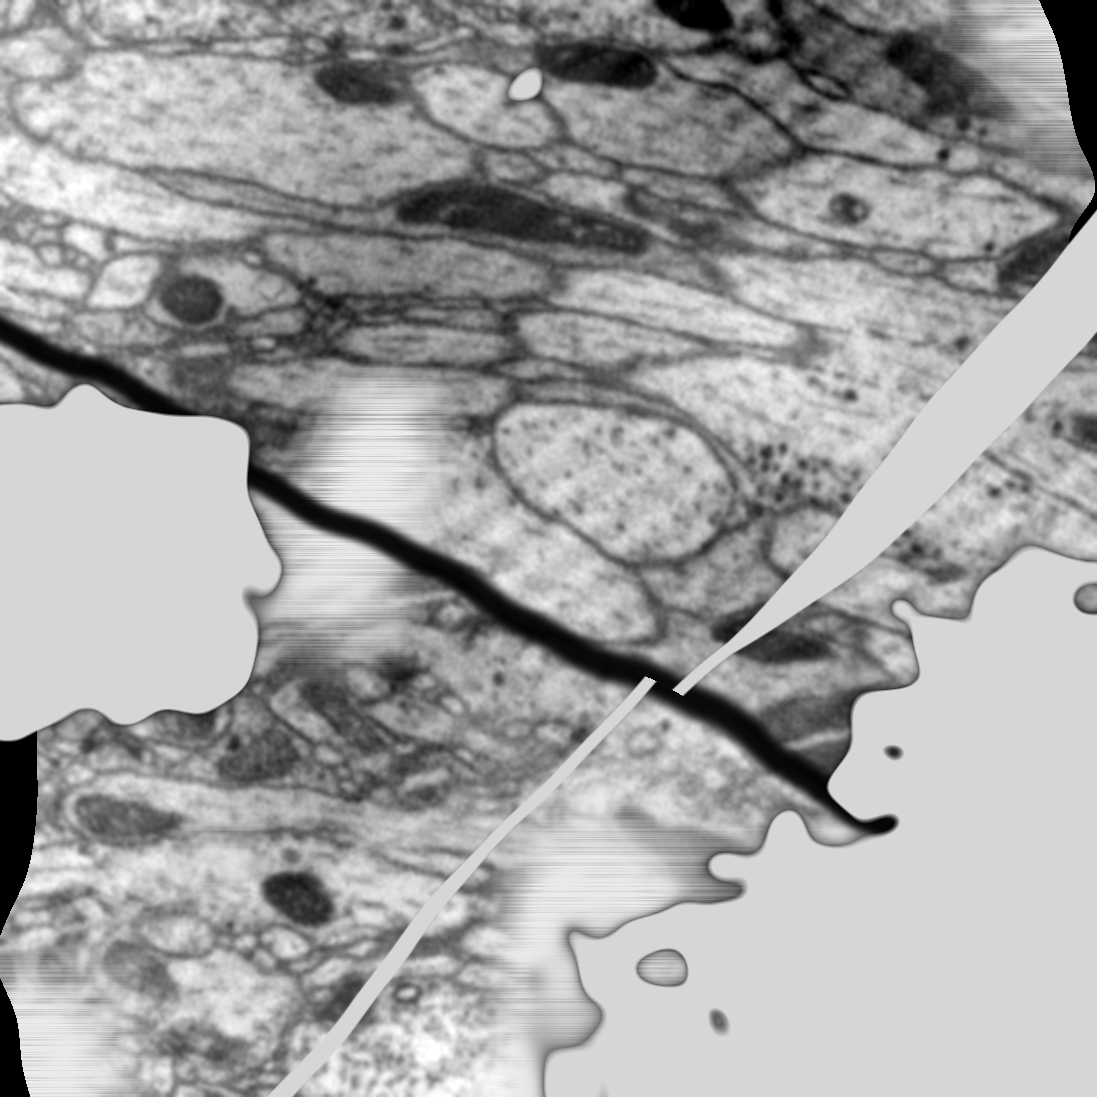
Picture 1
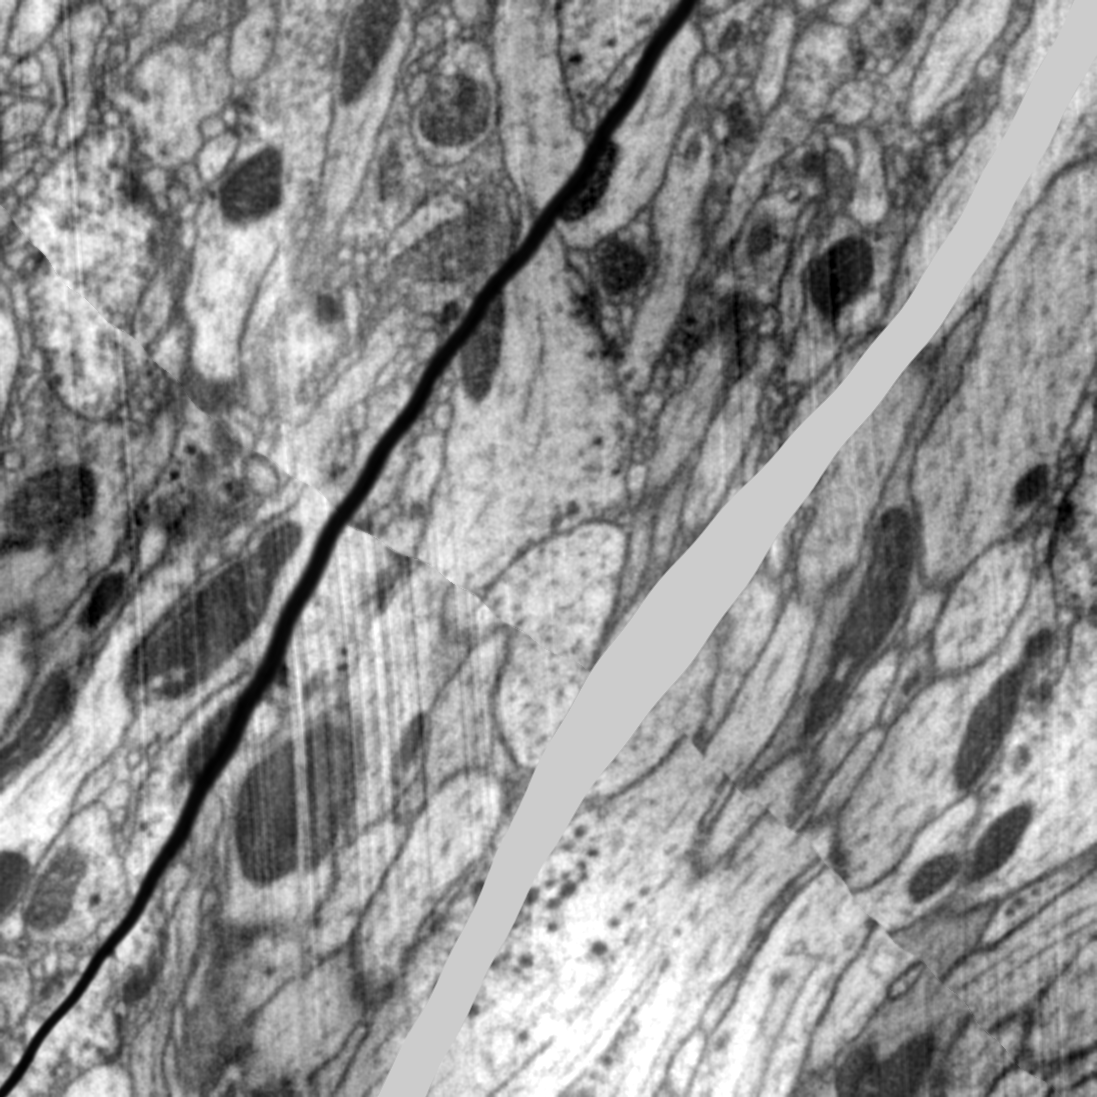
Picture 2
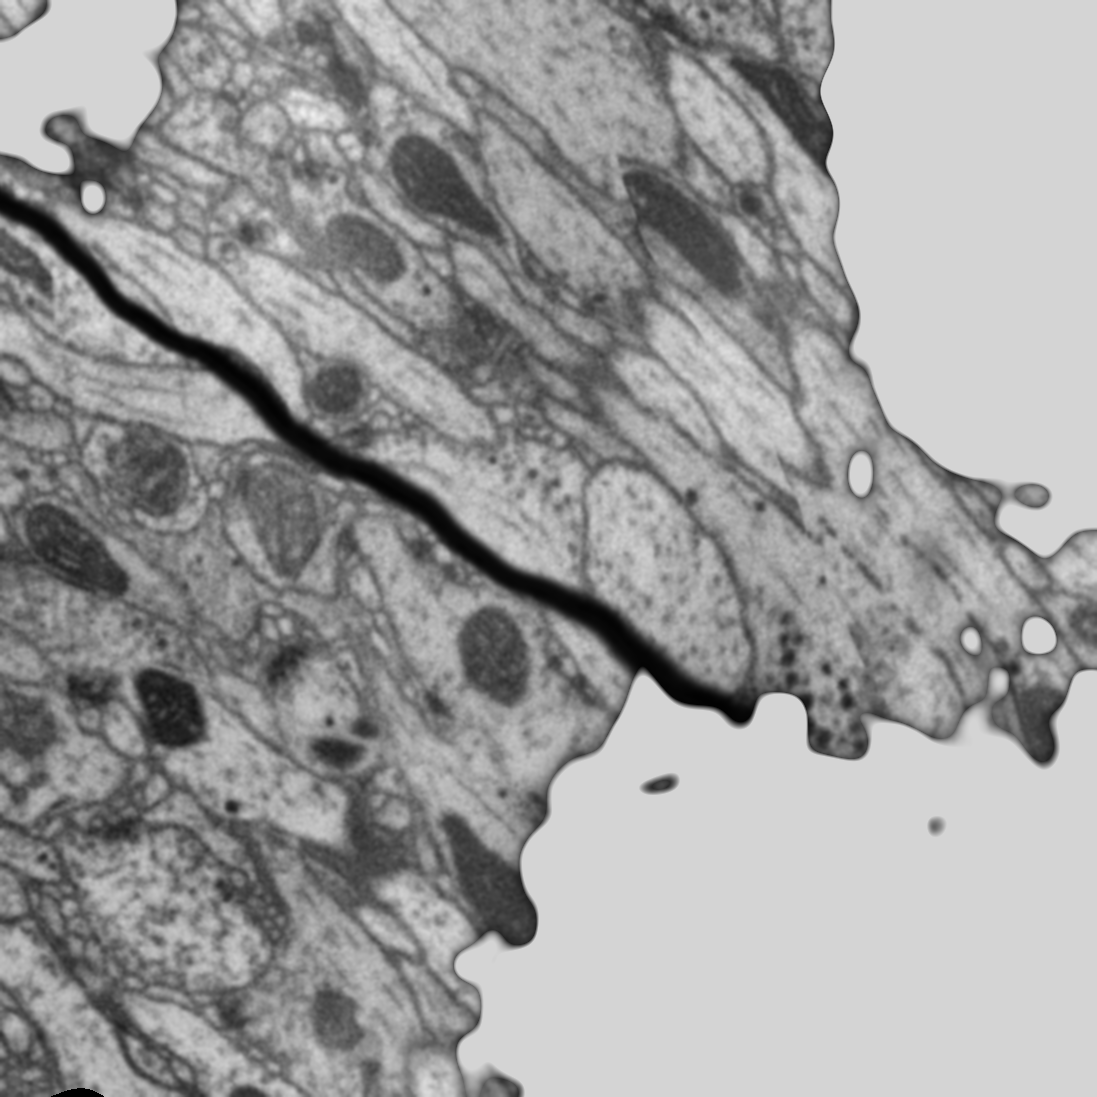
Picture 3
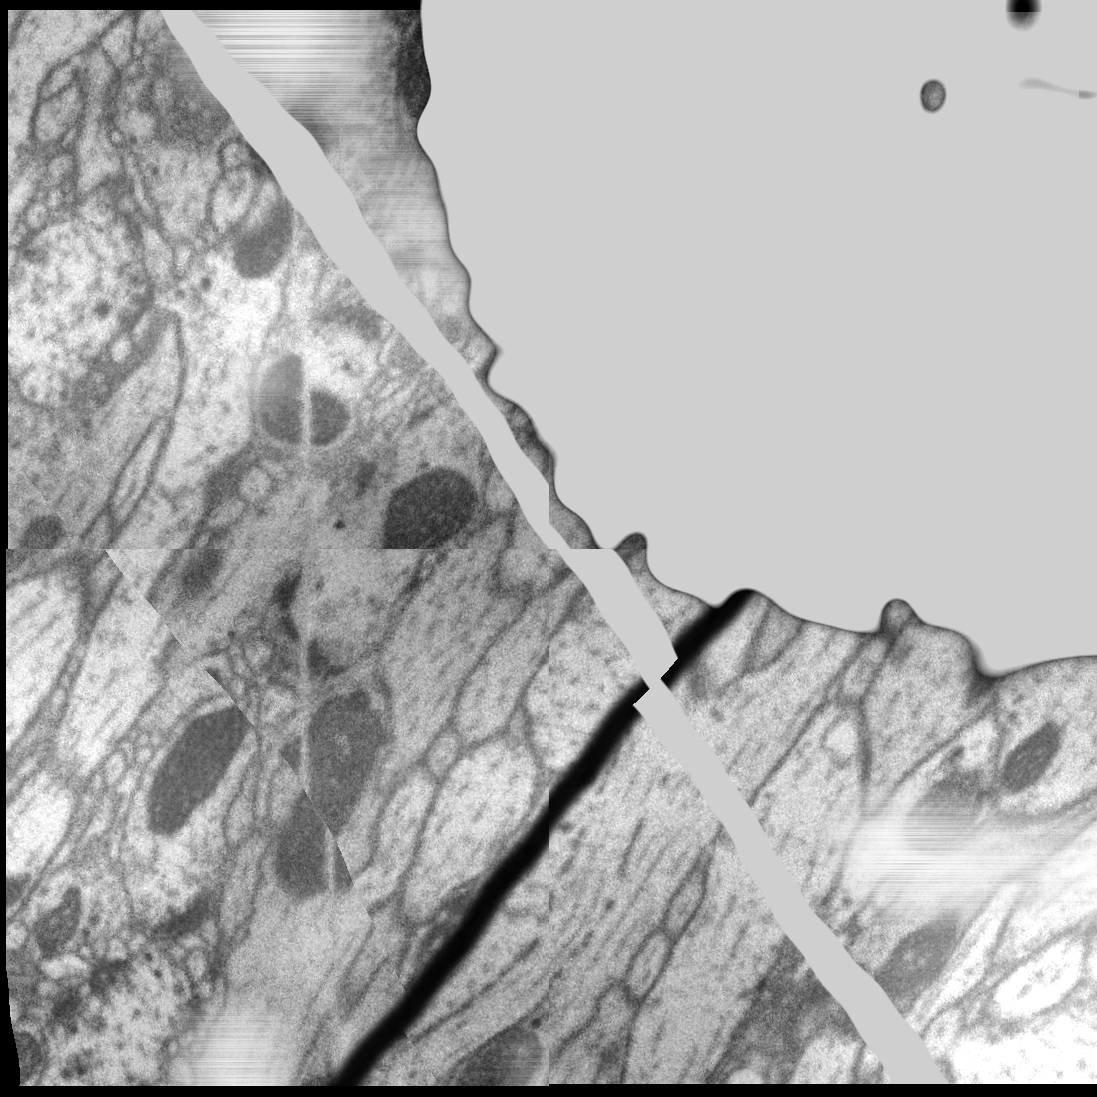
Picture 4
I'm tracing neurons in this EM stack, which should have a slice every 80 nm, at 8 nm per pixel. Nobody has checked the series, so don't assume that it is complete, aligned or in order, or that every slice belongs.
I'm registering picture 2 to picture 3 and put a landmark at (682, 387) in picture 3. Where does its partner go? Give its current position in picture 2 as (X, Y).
(775, 612)

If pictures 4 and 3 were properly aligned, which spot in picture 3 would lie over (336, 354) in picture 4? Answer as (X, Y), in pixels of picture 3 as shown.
(308, 690)

